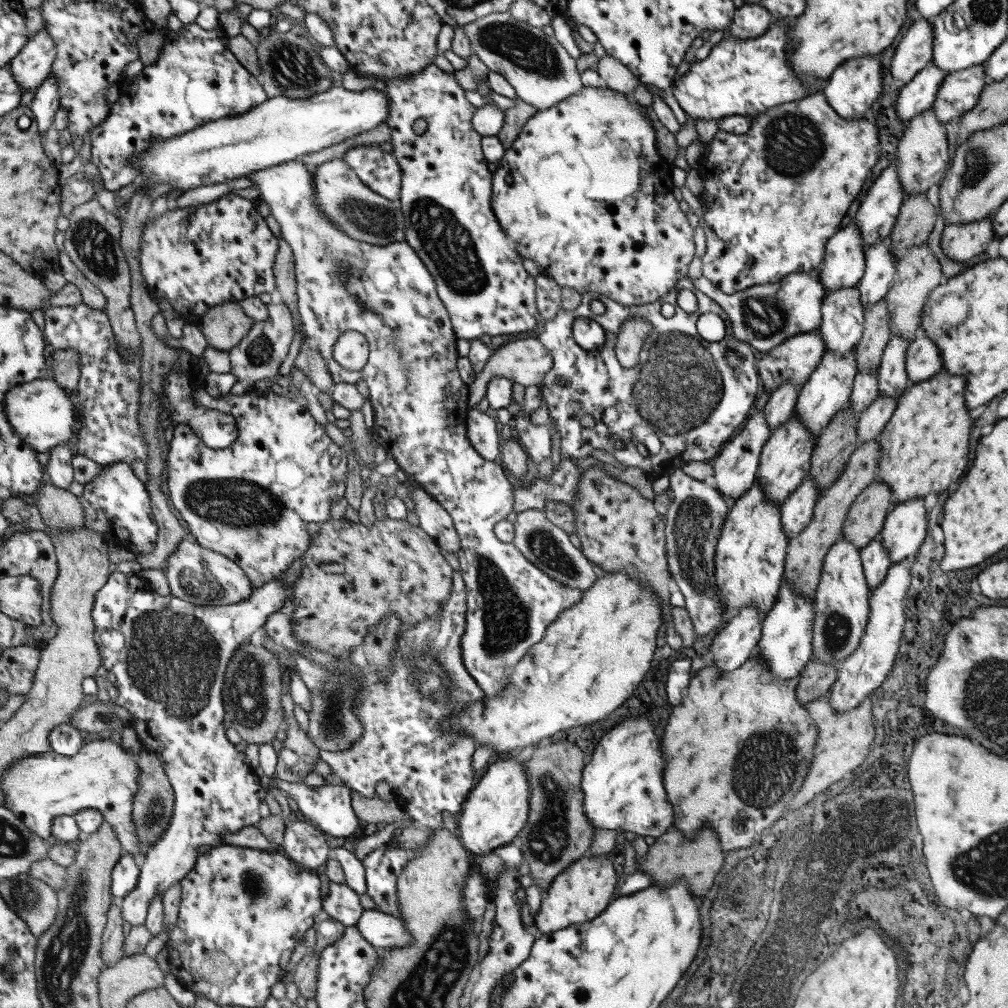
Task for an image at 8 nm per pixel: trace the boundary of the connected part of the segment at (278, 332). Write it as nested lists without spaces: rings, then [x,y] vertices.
[[[276,299],[268,304],[267,311],[271,318],[271,323],[254,321],[247,334],[233,348],[227,351],[231,367],[229,373],[237,378],[237,383],[232,385],[226,396],[242,395],[256,380],[275,376],[279,365],[281,365],[288,353],[287,348],[289,348],[289,344],[293,340],[294,332],[291,315],[287,307]]]

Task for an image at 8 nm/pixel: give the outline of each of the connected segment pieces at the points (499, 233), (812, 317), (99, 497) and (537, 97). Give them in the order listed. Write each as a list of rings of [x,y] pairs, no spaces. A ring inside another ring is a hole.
[[[433,64],[424,66],[419,73],[415,75],[407,75],[407,77],[397,77],[387,82],[386,84],[387,99],[389,99],[389,118],[393,118],[393,124],[397,124],[397,130],[391,132],[391,155],[395,162],[398,164],[400,172],[400,191],[397,200],[399,209],[402,213],[404,223],[404,241],[417,253],[419,260],[426,266],[429,274],[435,281],[435,288],[437,296],[441,299],[443,306],[446,308],[450,325],[456,338],[463,339],[477,339],[483,334],[491,336],[499,336],[500,334],[517,334],[517,332],[532,331],[536,324],[541,320],[539,313],[535,306],[535,283],[534,277],[529,275],[528,272],[522,267],[522,258],[515,252],[512,243],[505,236],[502,228],[499,228],[499,223],[493,215],[492,207],[490,204],[491,194],[491,175],[492,172],[487,168],[487,162],[484,160],[480,148],[480,136],[473,130],[471,125],[471,118],[475,113],[476,108],[467,102],[463,90],[456,82],[456,78],[452,74],[442,72],[438,67]],[[421,118],[427,123],[426,130],[420,136],[414,134],[411,126],[414,120]]]
[[[816,270],[810,272],[792,272],[778,282],[750,286],[743,291],[729,294],[725,294],[713,286],[703,274],[691,280],[695,290],[702,292],[721,307],[721,310],[726,314],[726,318],[728,318],[729,324],[732,326],[731,334],[739,342],[749,344],[758,356],[760,356],[760,353],[761,356],[769,353],[771,349],[776,348],[778,344],[781,344],[783,340],[790,336],[816,330],[820,323],[821,301],[825,296],[825,292],[818,281]]]
[[[118,462],[99,467],[99,472],[82,486],[83,492],[77,497],[83,511],[84,527],[99,533],[105,544],[125,546],[127,552],[132,553],[134,556],[149,554],[149,552],[152,552],[156,541],[157,527],[152,519],[150,500],[144,484],[132,473],[130,464]]]
[[[493,12],[476,21],[462,25],[469,46],[488,71],[506,79],[513,88],[516,99],[533,106],[536,111],[545,110],[579,93],[582,88],[575,61],[554,36],[547,36],[540,28],[521,22],[505,12]]]

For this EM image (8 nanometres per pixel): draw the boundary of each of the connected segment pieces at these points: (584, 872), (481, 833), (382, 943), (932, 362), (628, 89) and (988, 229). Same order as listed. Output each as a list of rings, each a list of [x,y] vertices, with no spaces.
[[[583,856],[560,872],[543,891],[539,908],[532,918],[533,926],[542,934],[593,920],[610,903],[615,892],[617,876],[613,866],[600,856]]]
[[[507,754],[495,759],[486,769],[461,803],[461,810],[455,818],[455,832],[461,847],[472,857],[485,856],[511,842],[523,828],[529,810],[529,785],[522,768],[522,759]]]
[[[375,909],[364,910],[354,927],[363,940],[383,953],[393,947],[404,947],[410,941],[410,934],[397,917]]]
[[[918,327],[914,339],[905,349],[905,375],[911,384],[927,380],[943,368],[938,348],[923,334],[922,330],[923,328]]]
[[[605,55],[598,58],[595,65],[597,74],[605,81],[607,89],[623,95],[631,95],[639,84],[637,77],[633,76],[626,66],[612,56]]]
[[[991,217],[961,225],[945,224],[938,242],[939,253],[957,262],[968,262],[974,256],[985,252],[987,244],[998,239],[992,231]]]

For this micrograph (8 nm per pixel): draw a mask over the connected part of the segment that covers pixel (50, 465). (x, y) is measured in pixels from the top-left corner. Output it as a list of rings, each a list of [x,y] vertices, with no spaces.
[[[63,443],[48,450],[47,463],[42,466],[45,481],[53,483],[57,488],[67,491],[69,483],[73,480],[71,443]]]

